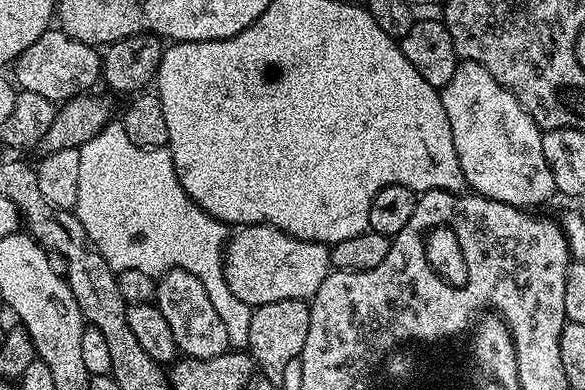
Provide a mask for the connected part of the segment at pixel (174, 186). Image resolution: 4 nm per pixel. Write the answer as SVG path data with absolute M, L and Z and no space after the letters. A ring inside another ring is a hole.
M113 119L103 127L103 131L99 131L99 135L95 135L95 139L87 139L87 143L81 145L79 175L79 199L75 210L77 218L79 223L83 223L83 231L87 231L90 245L99 251L99 255L103 255L114 274L143 271L144 275L156 279L172 269L191 271L191 275L203 283L219 319L227 323L230 340L235 343L248 342L254 306L243 303L243 299L235 299L225 278L224 248L231 236L230 226L203 211L203 207L196 205L191 195L183 191L183 183L179 183L179 175L168 147L144 149L131 143L131 139L127 139L124 124Z

